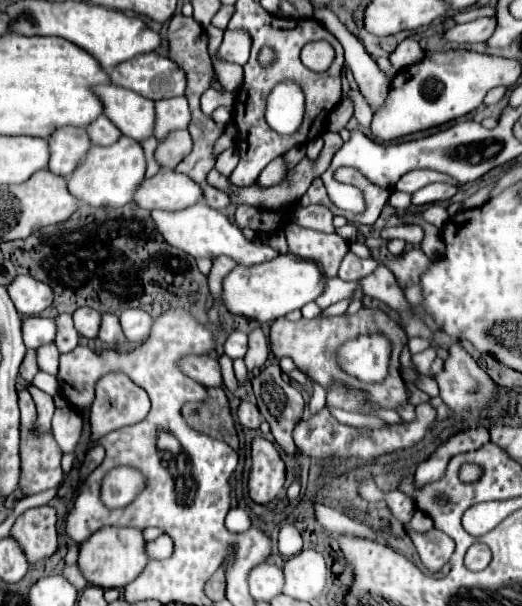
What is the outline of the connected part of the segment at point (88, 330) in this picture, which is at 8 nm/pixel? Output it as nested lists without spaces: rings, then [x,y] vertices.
[[[81,307],[73,313],[73,321],[75,321],[79,335],[83,335],[87,339],[97,339],[99,327],[101,327],[101,313],[99,311],[89,309],[89,307]]]

